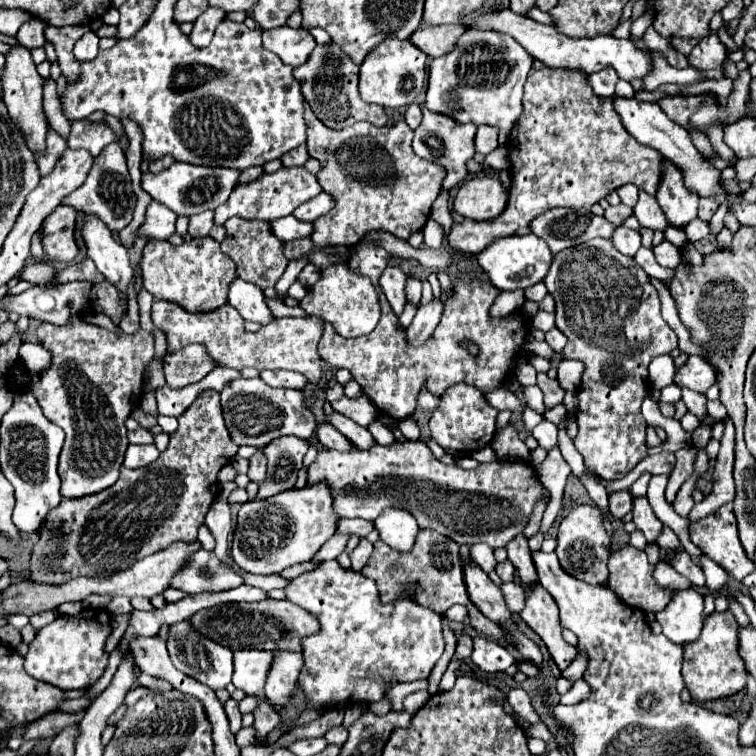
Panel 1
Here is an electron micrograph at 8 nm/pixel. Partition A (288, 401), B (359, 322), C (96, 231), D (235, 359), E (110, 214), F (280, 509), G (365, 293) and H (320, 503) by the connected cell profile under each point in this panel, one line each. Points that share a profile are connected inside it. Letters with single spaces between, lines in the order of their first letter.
A
B G
C
D
E
F H

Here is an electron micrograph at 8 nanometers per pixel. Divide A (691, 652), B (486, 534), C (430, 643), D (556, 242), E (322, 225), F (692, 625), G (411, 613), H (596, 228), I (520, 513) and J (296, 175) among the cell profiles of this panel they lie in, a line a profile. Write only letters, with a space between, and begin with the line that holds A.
A
B I
C G
D H
E
F
J

